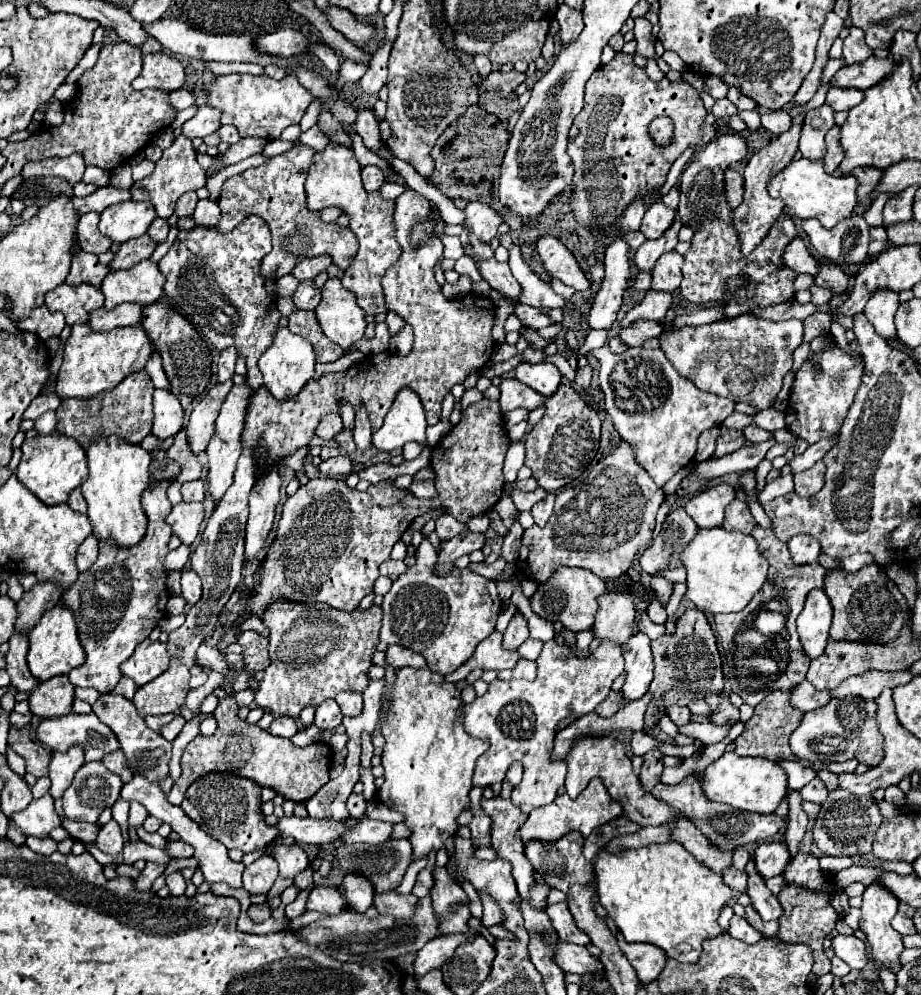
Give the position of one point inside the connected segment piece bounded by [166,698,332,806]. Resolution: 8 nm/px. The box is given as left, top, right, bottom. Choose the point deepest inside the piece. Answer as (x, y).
(245, 749)

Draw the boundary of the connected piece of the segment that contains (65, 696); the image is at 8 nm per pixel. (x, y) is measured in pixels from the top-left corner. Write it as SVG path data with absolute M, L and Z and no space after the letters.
M56 676L54 680L46 680L38 684L28 696L30 712L38 718L54 718L66 716L72 712L74 686L68 676Z

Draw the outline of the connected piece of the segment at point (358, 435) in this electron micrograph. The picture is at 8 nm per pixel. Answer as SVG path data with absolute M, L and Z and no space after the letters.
M358 408L356 420L354 420L354 442L356 442L356 446L360 450L368 450L370 448L370 436L372 436L372 428L370 428L366 408Z

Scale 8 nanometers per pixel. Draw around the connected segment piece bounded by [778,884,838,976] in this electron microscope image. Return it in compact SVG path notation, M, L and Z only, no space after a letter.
M786 884L780 894L778 894L778 902L784 908L784 914L780 916L778 924L778 940L786 940L786 942L804 942L812 948L814 954L814 970L812 974L822 976L830 972L830 960L824 956L824 948L822 948L822 940L826 938L826 934L830 934L838 922L836 910L830 904L832 896L828 894L828 890L810 890L804 886L796 886L796 884Z

